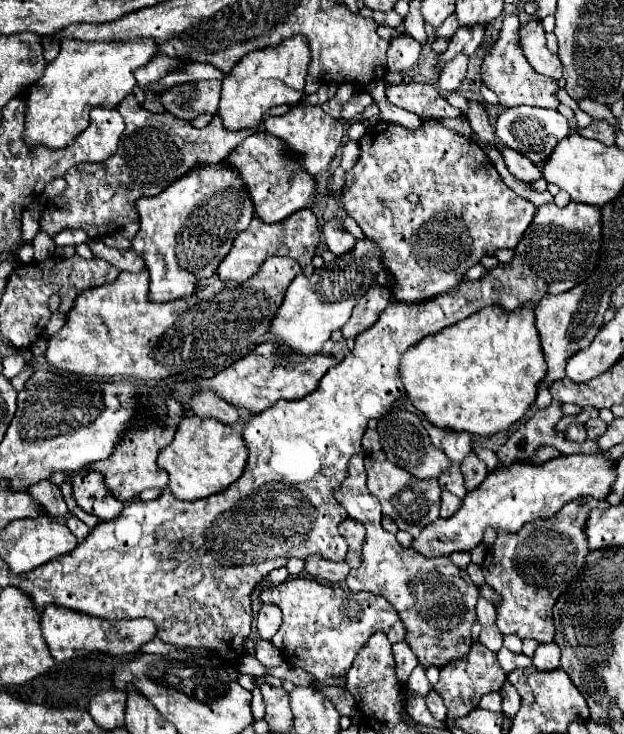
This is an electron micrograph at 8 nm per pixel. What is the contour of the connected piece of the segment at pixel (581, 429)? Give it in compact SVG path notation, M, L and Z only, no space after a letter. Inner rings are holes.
M570 423L568 429L566 429L566 437L572 439L572 441L578 441L578 443L584 443L588 439L584 423Z

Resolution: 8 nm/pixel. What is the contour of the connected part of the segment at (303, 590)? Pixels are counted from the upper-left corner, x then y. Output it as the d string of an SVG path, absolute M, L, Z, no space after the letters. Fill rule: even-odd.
M296 577L296 579L284 581L280 585L262 589L260 601L278 605L282 609L282 625L280 625L278 633L274 635L272 643L282 651L284 661L288 661L290 667L300 667L308 675L312 675L312 681L314 681L316 689L324 689L324 687L342 687L342 689L346 689L346 673L348 673L356 653L364 647L364 643L368 641L370 635L382 631L384 635L388 635L388 639L392 643L404 641L404 635L406 635L406 627L404 627L398 611L394 611L394 607L382 595L352 593L346 587L324 585L316 579Z

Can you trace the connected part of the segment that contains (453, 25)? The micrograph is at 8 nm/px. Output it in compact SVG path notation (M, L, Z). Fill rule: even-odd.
M452 13L452 15L450 15L450 17L436 29L436 35L438 35L438 37L448 37L448 39L450 39L458 27L460 27L460 23L458 23L456 15Z

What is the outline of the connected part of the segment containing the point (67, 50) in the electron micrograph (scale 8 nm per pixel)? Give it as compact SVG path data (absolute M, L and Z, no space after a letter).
M64 39L60 55L46 65L44 75L26 91L28 107L24 119L24 143L30 149L44 145L48 149L68 147L90 123L90 109L116 107L136 85L134 71L156 57L152 39L134 39L124 43L82 43Z

